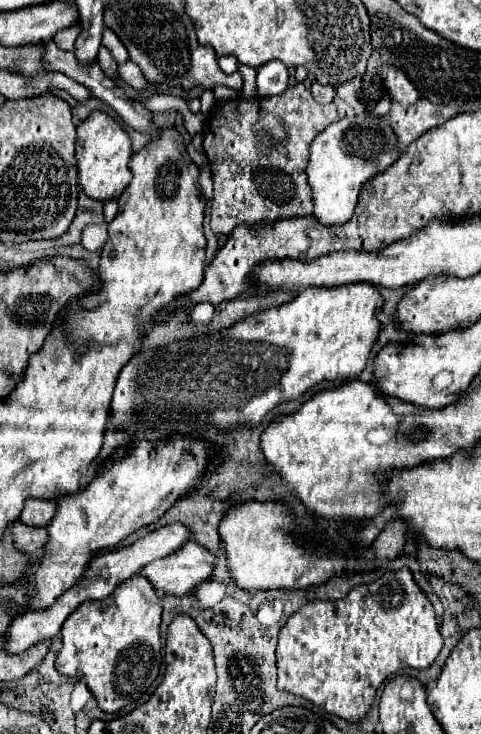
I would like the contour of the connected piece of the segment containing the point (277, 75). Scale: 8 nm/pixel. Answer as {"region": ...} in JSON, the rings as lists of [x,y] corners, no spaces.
{"region":[[[268,61],[268,65],[262,65],[256,69],[256,87],[258,97],[272,97],[280,95],[288,87],[288,69],[280,61]]]}

